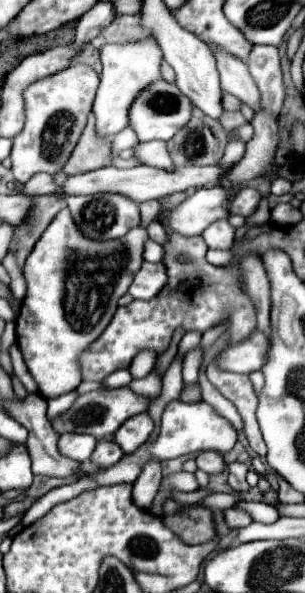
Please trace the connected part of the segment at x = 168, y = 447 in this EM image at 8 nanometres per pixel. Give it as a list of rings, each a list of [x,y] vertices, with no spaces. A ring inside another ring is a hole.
[[[205,400],[195,402],[195,404],[187,404],[187,402],[169,402],[163,416],[161,416],[161,426],[159,426],[159,436],[153,444],[143,444],[141,448],[137,448],[133,452],[133,456],[123,456],[115,466],[111,466],[105,472],[97,472],[89,478],[79,478],[73,484],[49,490],[45,496],[37,498],[35,504],[25,512],[23,516],[23,526],[33,524],[35,520],[39,520],[41,516],[45,516],[55,504],[65,502],[77,494],[81,494],[83,490],[91,490],[97,486],[107,486],[107,484],[119,484],[119,482],[135,482],[143,464],[151,458],[157,460],[169,460],[169,458],[177,458],[177,456],[185,456],[185,454],[193,454],[193,452],[203,452],[203,450],[217,450],[217,452],[229,452],[237,442],[237,430],[233,428],[233,424],[223,418],[221,414],[215,412],[215,408],[211,404],[207,404]]]

